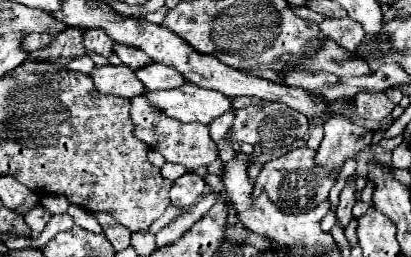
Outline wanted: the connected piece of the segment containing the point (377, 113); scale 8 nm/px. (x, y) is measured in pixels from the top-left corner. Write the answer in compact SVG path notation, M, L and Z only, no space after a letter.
M359 93L355 97L355 109L359 117L371 121L383 121L391 117L395 103L385 93Z

